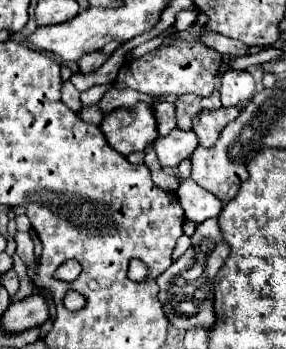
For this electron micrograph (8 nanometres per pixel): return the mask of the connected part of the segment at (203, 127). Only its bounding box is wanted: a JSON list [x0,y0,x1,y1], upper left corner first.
[193,106,241,146]

